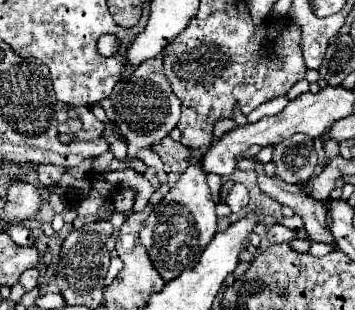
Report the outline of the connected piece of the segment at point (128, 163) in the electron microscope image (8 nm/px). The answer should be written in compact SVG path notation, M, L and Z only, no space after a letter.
M126 158L126 160L116 160L118 164L116 164L116 168L114 170L126 170L126 168L132 168L132 170L136 170L138 174L146 174L146 170L148 170L148 166L140 160L140 158Z

